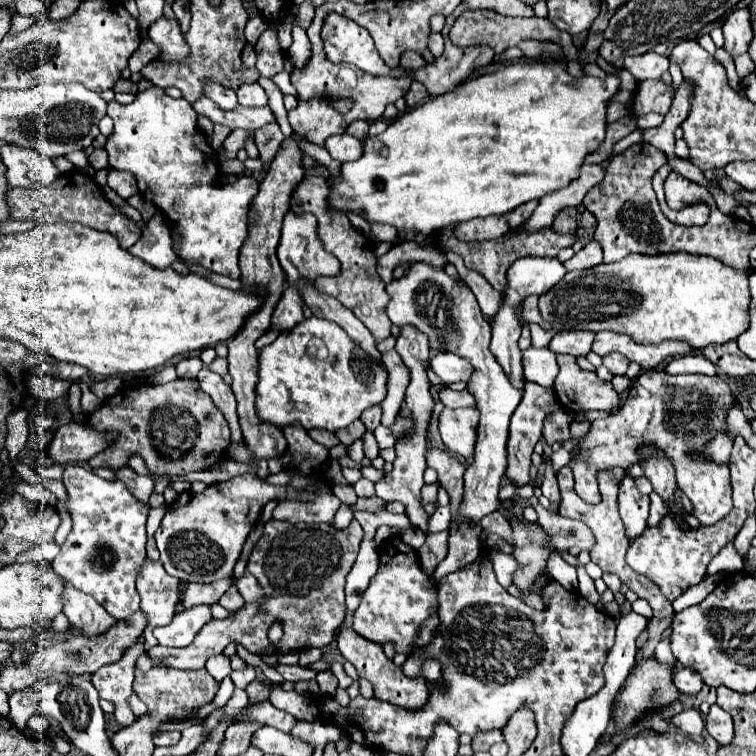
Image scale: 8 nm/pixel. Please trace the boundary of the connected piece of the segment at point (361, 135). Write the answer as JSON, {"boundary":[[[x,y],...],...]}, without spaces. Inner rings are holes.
{"boundary":[[[354,121],[346,129],[346,133],[363,140],[368,136],[369,123],[367,121]]]}

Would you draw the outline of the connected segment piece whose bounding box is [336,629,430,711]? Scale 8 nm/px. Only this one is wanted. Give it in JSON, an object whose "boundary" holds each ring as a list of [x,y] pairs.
{"boundary":[[[342,629],[336,637],[338,641],[338,649],[340,653],[356,667],[358,671],[358,677],[362,679],[368,679],[374,687],[374,699],[380,699],[380,701],[388,701],[396,707],[402,707],[406,711],[416,711],[416,709],[422,709],[430,697],[430,689],[428,689],[428,683],[426,679],[422,677],[406,677],[402,667],[394,665],[392,659],[388,659],[382,651],[382,645],[378,643],[370,643],[366,639],[362,639],[354,629]]]}

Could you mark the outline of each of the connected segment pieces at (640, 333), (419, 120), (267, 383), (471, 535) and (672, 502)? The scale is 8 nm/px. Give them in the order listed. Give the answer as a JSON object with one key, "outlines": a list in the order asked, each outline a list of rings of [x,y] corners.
{"outlines":[[[[684,251],[670,255],[628,255],[616,263],[602,263],[584,271],[568,271],[564,279],[540,295],[540,315],[552,323],[554,331],[588,329],[618,331],[630,335],[638,343],[660,343],[664,339],[682,339],[694,349],[718,345],[738,339],[750,327],[750,269],[736,271],[714,257],[690,255]]],[[[520,59],[512,61],[504,67],[500,67],[494,73],[484,73],[480,77],[464,81],[456,91],[438,95],[428,99],[424,105],[418,105],[412,111],[402,113],[398,119],[394,119],[388,129],[376,137],[364,139],[364,155],[358,161],[344,163],[342,165],[342,177],[334,179],[334,185],[330,187],[330,209],[346,213],[348,209],[354,211],[356,215],[362,215],[364,219],[372,223],[386,223],[396,227],[400,233],[408,231],[422,231],[426,235],[446,227],[446,225],[458,225],[470,219],[478,217],[488,217],[488,215],[506,215],[508,211],[516,209],[522,203],[528,203],[532,199],[542,199],[544,195],[566,187],[570,181],[574,181],[580,175],[580,167],[584,165],[586,155],[594,153],[606,139],[606,107],[610,99],[618,93],[620,89],[620,77],[616,71],[608,71],[606,79],[600,77],[590,77],[582,75],[580,79],[574,79],[566,69],[564,63],[558,59]]],[[[308,317],[290,331],[290,335],[278,335],[278,339],[266,345],[260,351],[260,383],[256,387],[256,409],[260,419],[274,423],[276,427],[284,427],[290,423],[300,423],[304,429],[328,429],[336,431],[348,427],[356,421],[364,409],[380,405],[386,397],[386,381],[388,373],[382,363],[376,363],[362,347],[352,341],[346,331],[326,319]]],[[[454,521],[450,525],[450,549],[448,557],[436,567],[434,577],[440,581],[444,575],[452,571],[460,571],[466,565],[474,563],[480,557],[480,531],[470,531],[470,527],[462,527],[462,531],[454,531]]],[[[644,449],[646,453],[646,463],[642,465],[644,469],[644,475],[650,479],[654,491],[662,497],[664,505],[668,507],[668,515],[672,515],[672,519],[676,521],[676,525],[684,531],[688,531],[688,523],[684,521],[684,513],[682,509],[676,505],[676,499],[674,499],[674,491],[678,489],[676,485],[676,475],[674,475],[674,467],[670,467],[670,461],[654,451],[654,449]]]]}

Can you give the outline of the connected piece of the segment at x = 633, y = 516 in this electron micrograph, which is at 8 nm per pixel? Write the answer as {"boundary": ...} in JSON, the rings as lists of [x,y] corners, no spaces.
{"boundary":[[[626,473],[620,483],[620,497],[618,499],[620,499],[620,517],[626,525],[626,533],[630,539],[636,539],[646,529],[650,497],[642,495],[636,489],[634,477]]]}

